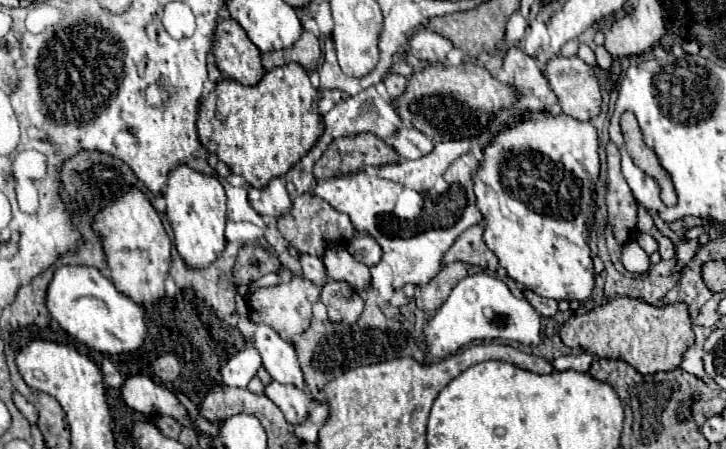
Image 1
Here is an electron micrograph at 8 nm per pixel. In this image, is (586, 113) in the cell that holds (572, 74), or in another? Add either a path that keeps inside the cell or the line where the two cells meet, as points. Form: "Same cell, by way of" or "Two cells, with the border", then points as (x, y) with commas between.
Same cell, by way of (580, 96)

